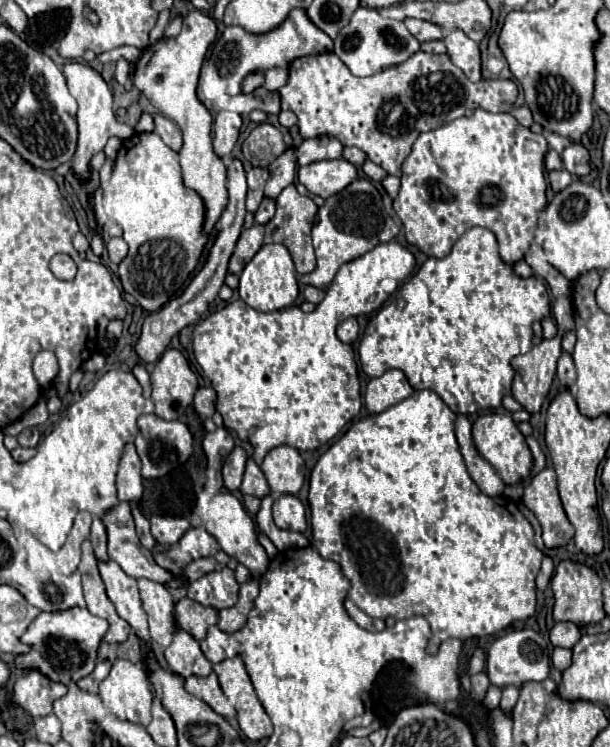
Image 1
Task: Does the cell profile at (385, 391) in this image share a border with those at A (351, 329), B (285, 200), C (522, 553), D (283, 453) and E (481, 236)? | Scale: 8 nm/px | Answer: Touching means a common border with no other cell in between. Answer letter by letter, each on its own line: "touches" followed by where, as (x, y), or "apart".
A: apart
B: apart
C: touches (393, 404)
D: apart
E: touches (402, 372)

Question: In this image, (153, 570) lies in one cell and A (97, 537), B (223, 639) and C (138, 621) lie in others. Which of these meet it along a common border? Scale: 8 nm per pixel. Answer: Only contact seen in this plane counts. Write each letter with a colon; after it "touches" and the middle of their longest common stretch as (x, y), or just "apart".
A: touches (106, 537)
B: apart
C: touches (123, 570)

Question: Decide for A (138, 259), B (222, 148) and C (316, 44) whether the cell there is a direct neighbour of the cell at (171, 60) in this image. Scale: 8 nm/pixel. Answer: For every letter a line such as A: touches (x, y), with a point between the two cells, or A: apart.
A: touches (198, 194)
B: touches (214, 150)
C: touches (198, 82)

